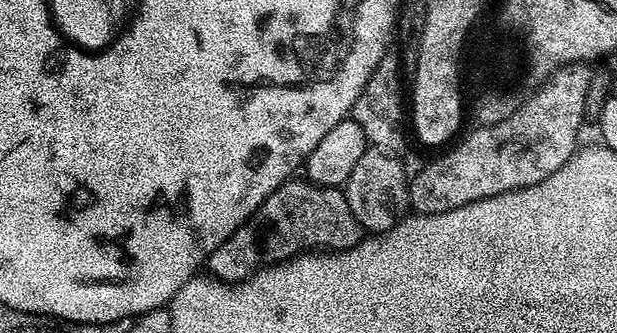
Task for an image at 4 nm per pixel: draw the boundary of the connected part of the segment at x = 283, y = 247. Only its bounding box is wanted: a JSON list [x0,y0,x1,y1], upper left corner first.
[208,178,364,280]

